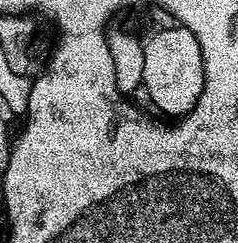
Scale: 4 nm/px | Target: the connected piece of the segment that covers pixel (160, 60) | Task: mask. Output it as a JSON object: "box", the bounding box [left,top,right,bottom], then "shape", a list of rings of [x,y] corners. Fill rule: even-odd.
{"box":[142,25,204,119],"shape":[[[177,25],[155,30],[143,42],[144,73],[142,87],[149,99],[164,113],[178,119],[194,109],[203,93],[204,69],[200,45],[192,31]]]}

